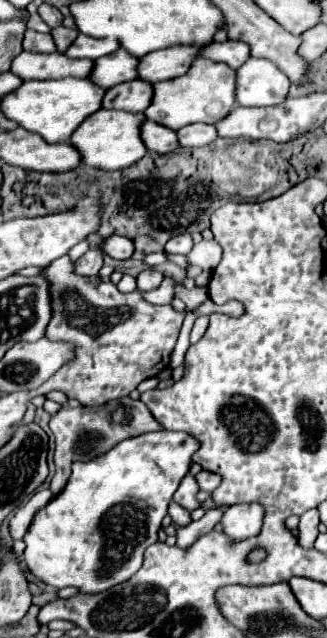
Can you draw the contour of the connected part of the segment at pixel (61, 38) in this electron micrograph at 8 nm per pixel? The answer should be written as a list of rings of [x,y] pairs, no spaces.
[[[64,26],[52,30],[52,38],[54,38],[54,42],[56,42],[56,48],[58,48],[58,52],[62,52],[62,54],[68,50],[68,46],[74,42],[76,36],[78,36],[76,30],[70,30],[70,28],[64,28]]]

